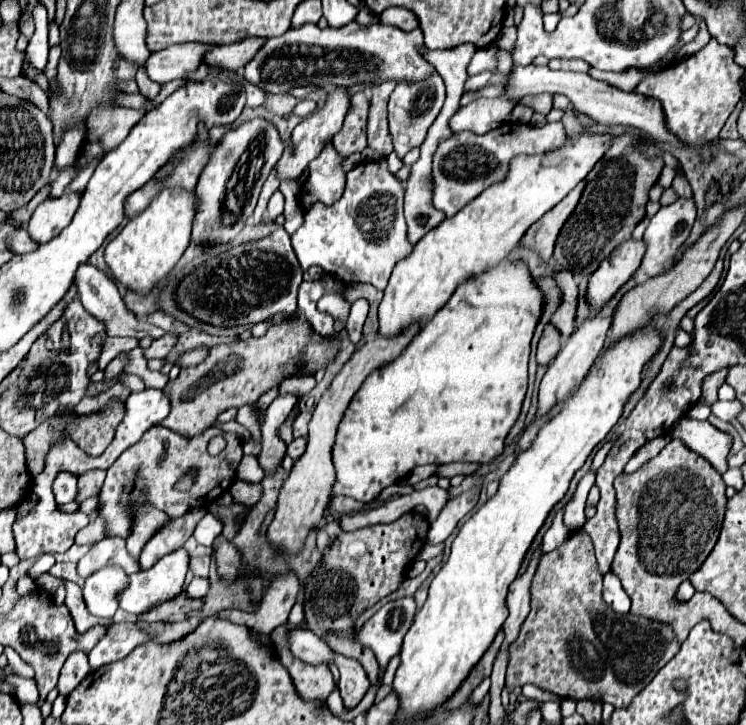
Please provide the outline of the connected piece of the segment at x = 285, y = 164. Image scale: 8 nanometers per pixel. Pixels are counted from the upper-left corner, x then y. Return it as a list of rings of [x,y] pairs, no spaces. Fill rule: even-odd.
[[[337,88],[335,92],[331,92],[327,96],[327,102],[321,110],[317,110],[315,114],[309,114],[305,120],[301,120],[295,126],[295,130],[293,130],[293,134],[285,146],[285,152],[275,166],[279,180],[297,180],[305,172],[307,162],[311,162],[311,158],[315,158],[319,154],[319,150],[323,150],[323,144],[327,146],[327,142],[331,142],[333,136],[341,130],[347,108],[349,108],[349,96],[345,94],[345,88]]]

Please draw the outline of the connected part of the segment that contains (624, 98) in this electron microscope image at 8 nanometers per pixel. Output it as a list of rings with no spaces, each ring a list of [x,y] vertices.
[[[515,66],[509,80],[507,80],[507,96],[511,100],[517,100],[521,96],[527,94],[541,94],[541,92],[559,92],[565,94],[571,104],[575,106],[575,110],[589,114],[593,120],[597,120],[599,124],[607,124],[607,126],[633,126],[641,132],[645,132],[647,136],[681,148],[683,142],[677,140],[669,130],[667,130],[667,122],[663,122],[663,110],[661,110],[661,102],[655,98],[645,98],[641,94],[635,92],[623,92],[623,90],[615,90],[615,86],[607,86],[605,82],[599,82],[595,78],[591,78],[589,74],[581,74],[581,72],[555,72],[549,70],[547,66]]]

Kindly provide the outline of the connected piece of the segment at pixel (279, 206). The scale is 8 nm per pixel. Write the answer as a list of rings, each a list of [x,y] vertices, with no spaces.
[[[277,190],[277,192],[271,196],[271,200],[269,200],[269,208],[267,208],[265,222],[267,222],[267,224],[273,224],[275,218],[277,218],[279,214],[283,214],[283,206],[285,206],[285,198],[283,198],[283,194]]]

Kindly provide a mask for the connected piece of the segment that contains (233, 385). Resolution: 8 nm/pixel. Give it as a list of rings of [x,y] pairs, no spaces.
[[[301,316],[291,318],[291,322],[283,320],[271,324],[265,336],[217,344],[201,364],[183,368],[179,378],[165,386],[171,398],[171,412],[161,426],[183,434],[183,438],[199,436],[203,430],[211,428],[217,416],[227,408],[255,404],[271,386],[279,386],[291,376],[315,374],[317,370],[327,368],[339,354],[339,344],[341,340],[337,334],[325,338]]]

